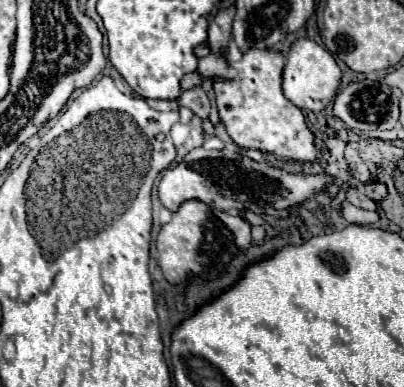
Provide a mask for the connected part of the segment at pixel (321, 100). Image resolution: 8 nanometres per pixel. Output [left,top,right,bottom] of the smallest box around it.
[282,38,342,112]

